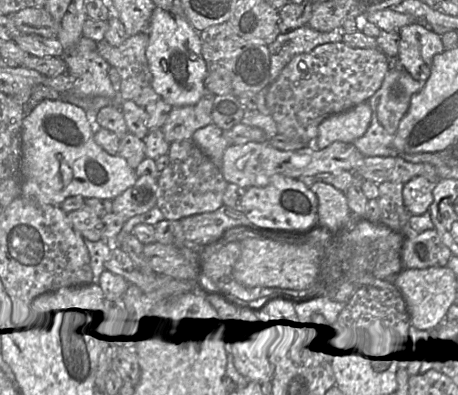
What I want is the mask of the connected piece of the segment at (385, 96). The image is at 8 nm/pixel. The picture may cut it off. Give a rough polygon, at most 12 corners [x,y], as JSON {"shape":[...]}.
{"shape":[[391,66],[367,101],[366,133],[353,142],[364,157],[400,155],[399,123],[423,83]]}

